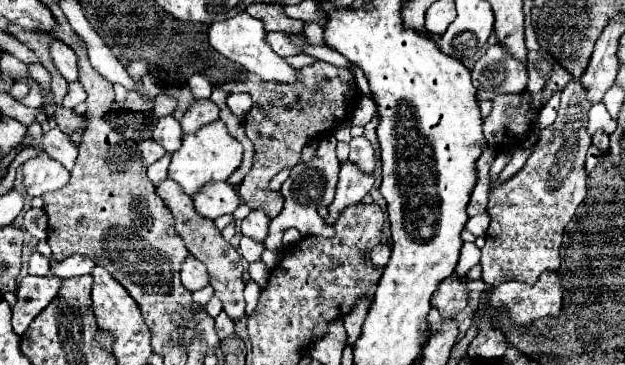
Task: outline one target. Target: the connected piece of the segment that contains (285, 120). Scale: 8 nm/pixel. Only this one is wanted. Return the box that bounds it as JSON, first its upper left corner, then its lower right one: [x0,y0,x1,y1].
[221,61,351,219]

